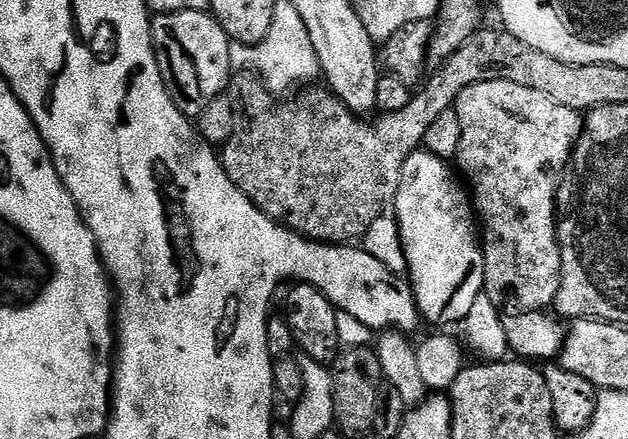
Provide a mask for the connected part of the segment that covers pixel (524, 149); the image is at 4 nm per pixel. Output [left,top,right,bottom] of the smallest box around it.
[453,81,584,311]

